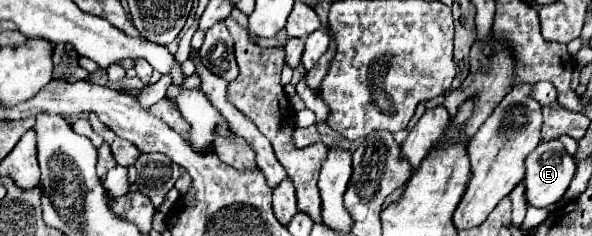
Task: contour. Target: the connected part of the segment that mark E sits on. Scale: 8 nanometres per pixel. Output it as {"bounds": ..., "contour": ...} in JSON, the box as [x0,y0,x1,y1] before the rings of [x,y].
{"bounds":[525,141,575,207],"contour":[[[561,141],[539,143],[525,159],[525,197],[529,207],[555,205],[575,173],[575,159],[567,155]]]}

